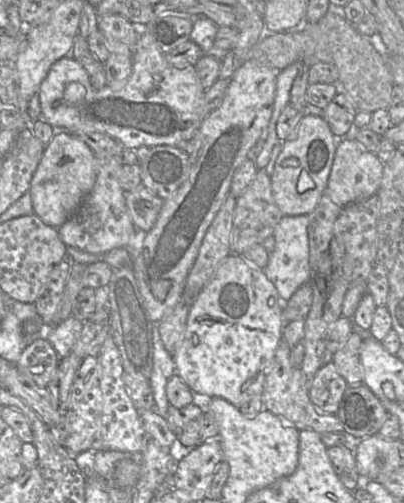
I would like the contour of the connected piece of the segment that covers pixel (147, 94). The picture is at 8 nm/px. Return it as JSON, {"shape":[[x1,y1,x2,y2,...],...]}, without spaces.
{"shape":[[140,32,138,41,135,45,132,55,132,72,125,85,119,89,114,90,109,86,105,86,102,89,96,89,92,86,90,75,86,72,83,66,75,60,72,55,67,55,52,64,47,76,39,87,39,103,41,107,41,119,51,125,56,130,66,130,68,132,83,132,83,133,102,133,109,137,116,139,125,150,136,150,141,146,156,146,156,145,187,145,194,137,196,131,199,129,202,121,206,117,205,115,205,103,204,95,205,89,202,87,198,78,196,68,193,65,186,66,184,68,178,68,170,65,163,54,157,47,154,38,149,32]]}

